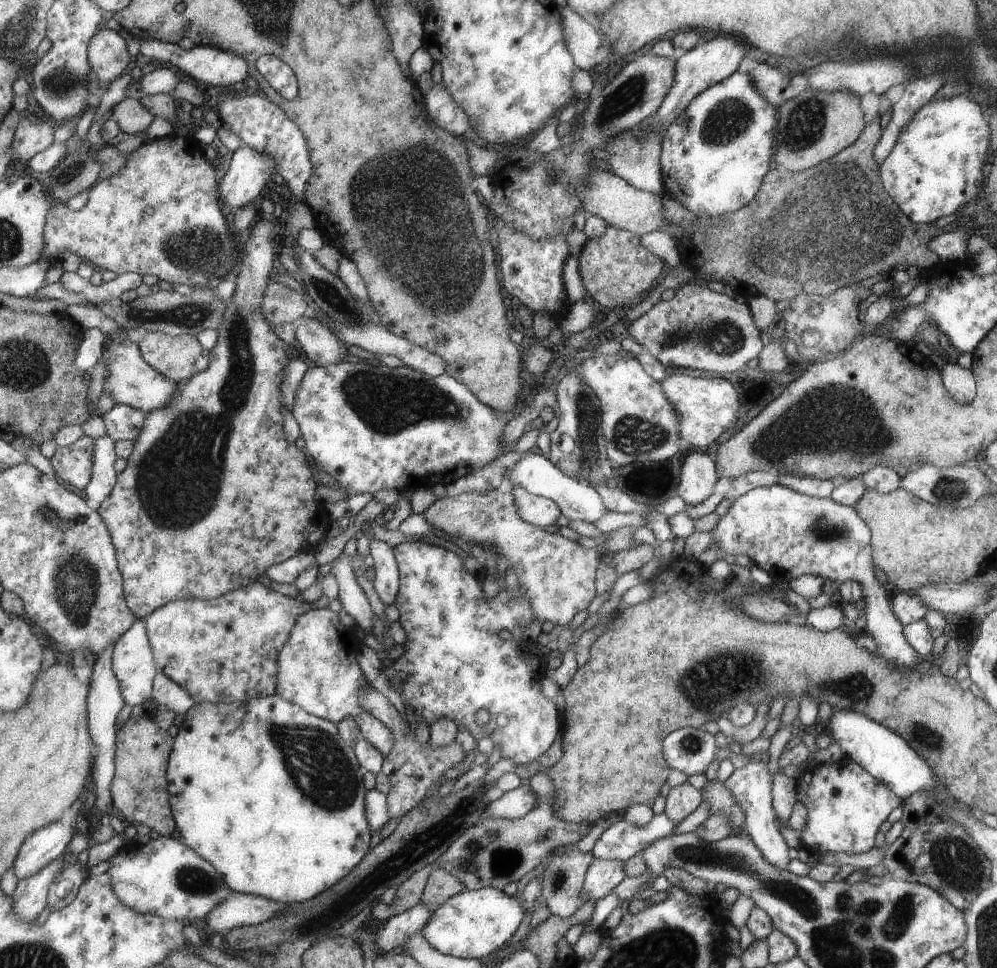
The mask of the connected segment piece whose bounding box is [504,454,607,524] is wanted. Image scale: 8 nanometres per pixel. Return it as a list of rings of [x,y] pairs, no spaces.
[[[523,454],[521,459],[507,470],[506,481],[508,487],[521,485],[526,491],[534,495],[548,498],[560,509],[560,513],[567,520],[581,520],[592,524],[603,512],[607,511],[601,503],[599,494],[591,485],[584,485],[577,479],[565,476],[547,457],[537,454]]]

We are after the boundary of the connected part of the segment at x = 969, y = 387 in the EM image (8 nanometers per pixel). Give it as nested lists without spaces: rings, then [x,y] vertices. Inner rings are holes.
[[[947,363],[942,371],[942,385],[959,404],[971,402],[976,393],[976,382],[970,369],[957,363]]]

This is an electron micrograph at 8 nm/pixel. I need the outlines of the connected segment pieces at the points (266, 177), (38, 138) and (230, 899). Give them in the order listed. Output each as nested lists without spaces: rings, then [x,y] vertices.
[[[249,145],[235,147],[225,176],[221,178],[218,200],[223,201],[229,213],[245,206],[261,192],[265,185],[270,185],[271,174],[275,174],[274,160],[265,153],[256,151]]]
[[[22,119],[12,146],[16,158],[28,165],[34,156],[37,156],[54,143],[53,134],[55,134],[55,129],[56,125],[50,120],[32,124],[29,120]]]
[[[230,892],[226,899],[205,916],[204,922],[219,936],[233,927],[265,922],[277,916],[283,908],[285,905],[264,896]]]

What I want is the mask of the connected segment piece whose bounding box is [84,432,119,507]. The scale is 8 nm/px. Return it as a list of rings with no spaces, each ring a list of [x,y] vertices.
[[[108,432],[96,439],[92,481],[84,491],[89,501],[97,507],[111,496],[118,481],[115,468],[118,457],[116,440]]]

